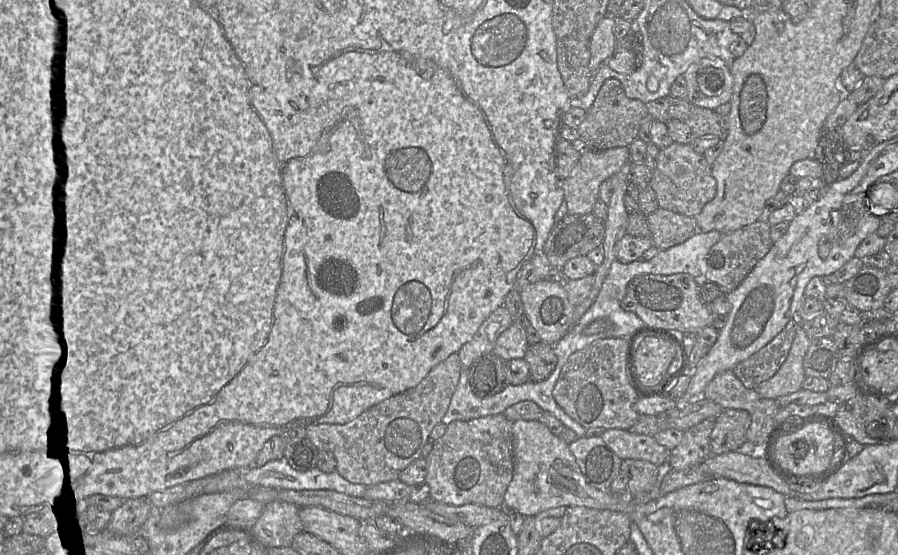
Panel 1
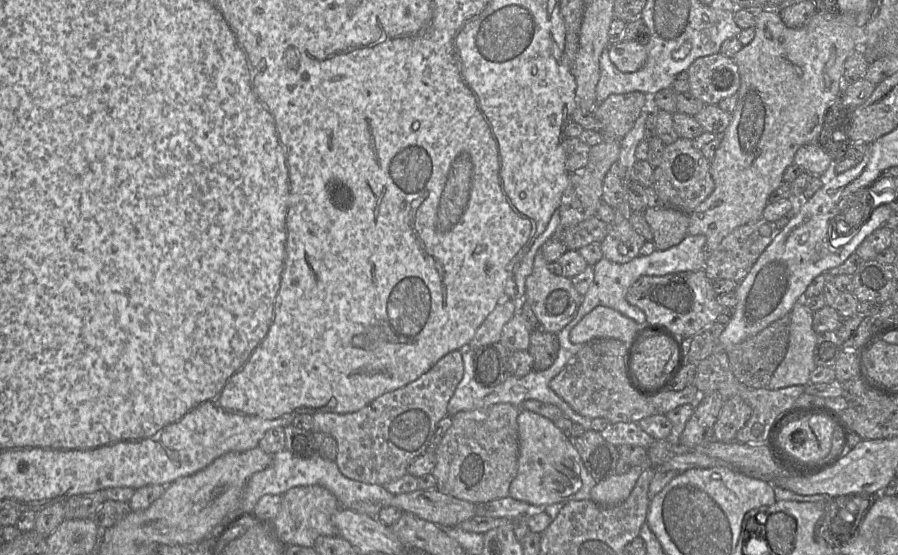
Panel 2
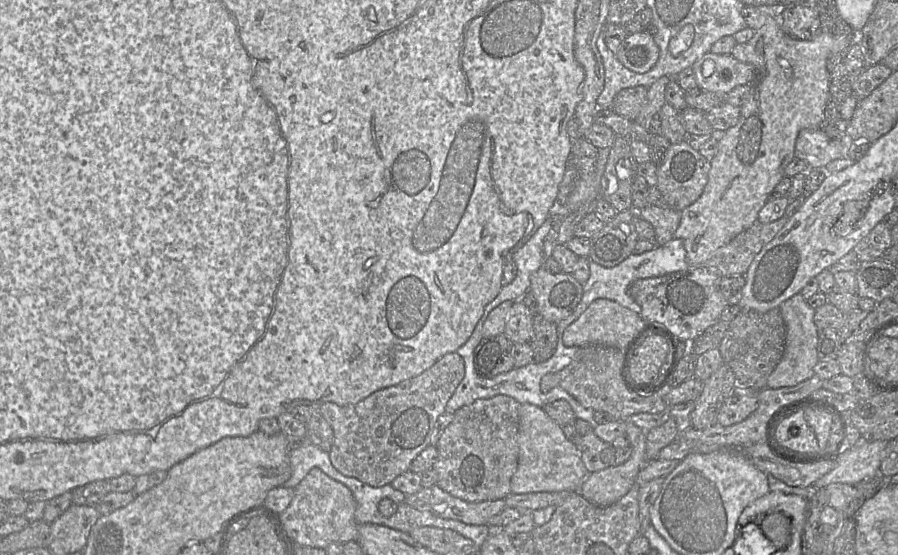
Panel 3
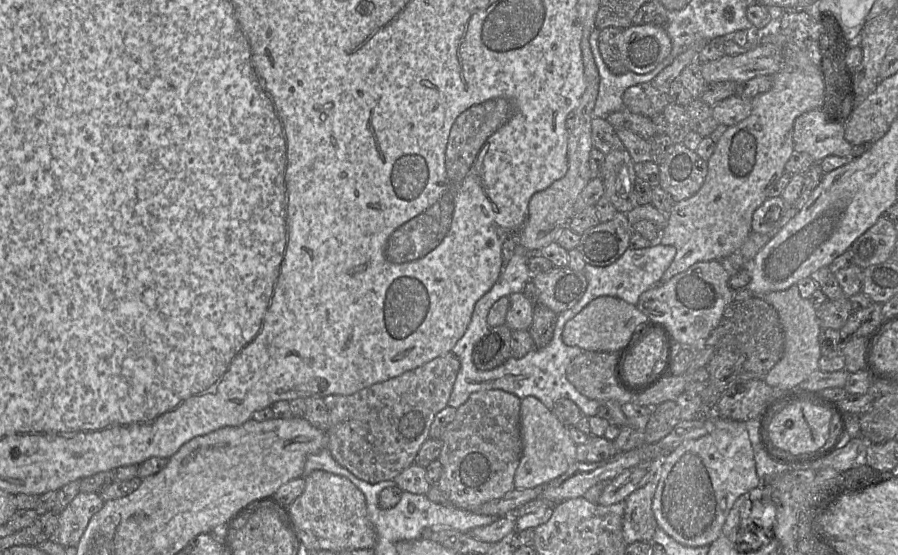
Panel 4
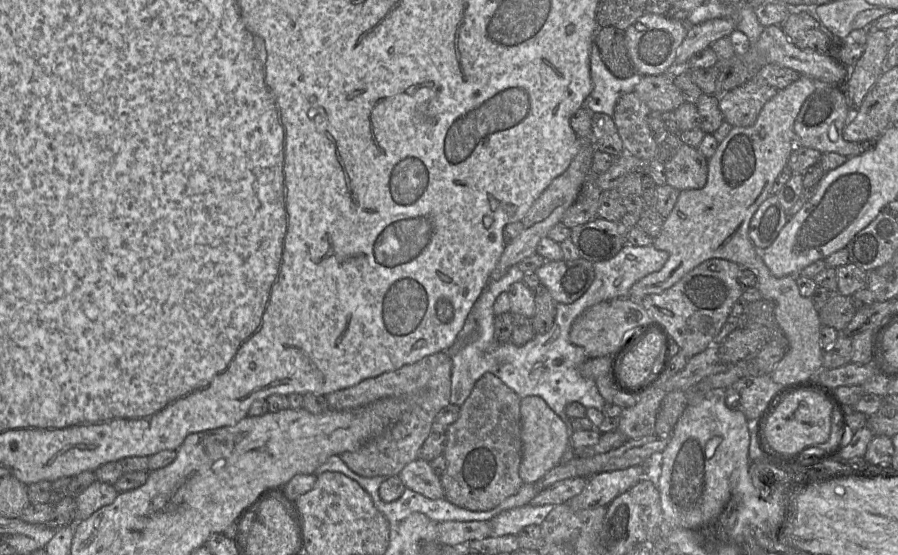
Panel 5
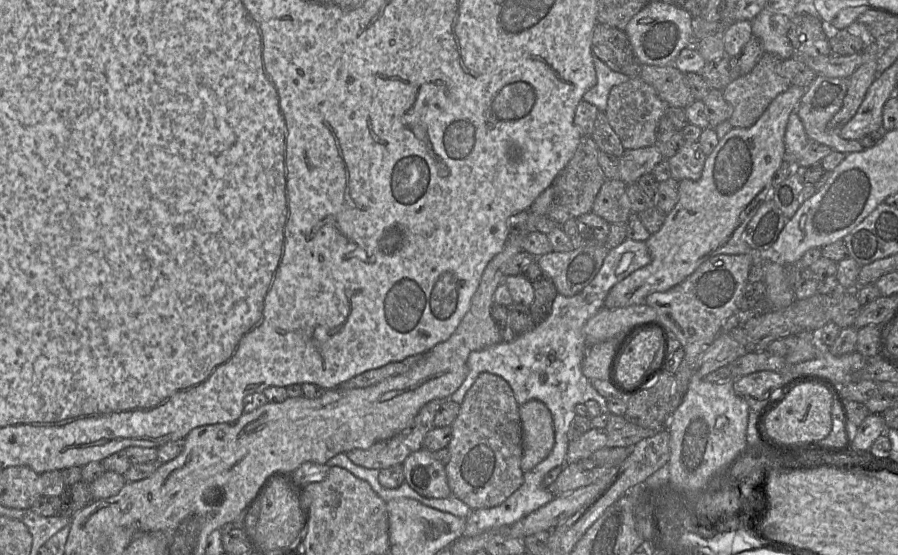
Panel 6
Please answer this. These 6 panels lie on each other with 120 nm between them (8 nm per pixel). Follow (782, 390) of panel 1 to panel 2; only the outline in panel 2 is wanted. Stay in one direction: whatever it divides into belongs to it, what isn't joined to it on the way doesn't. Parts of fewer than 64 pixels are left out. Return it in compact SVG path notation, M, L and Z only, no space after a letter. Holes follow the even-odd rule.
M802 301L791 309L788 347L784 359L774 371L767 388L777 390L794 385L806 386L815 369L814 348L817 333L813 330L813 313Z

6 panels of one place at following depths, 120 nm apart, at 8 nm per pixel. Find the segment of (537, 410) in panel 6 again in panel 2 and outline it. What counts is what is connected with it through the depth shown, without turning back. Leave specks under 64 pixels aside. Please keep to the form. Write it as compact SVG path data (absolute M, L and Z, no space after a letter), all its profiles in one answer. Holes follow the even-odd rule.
M521 409L517 422L518 470L508 495L528 503L532 510L559 502L589 499L597 482L586 470L571 440L550 419L529 410Z

